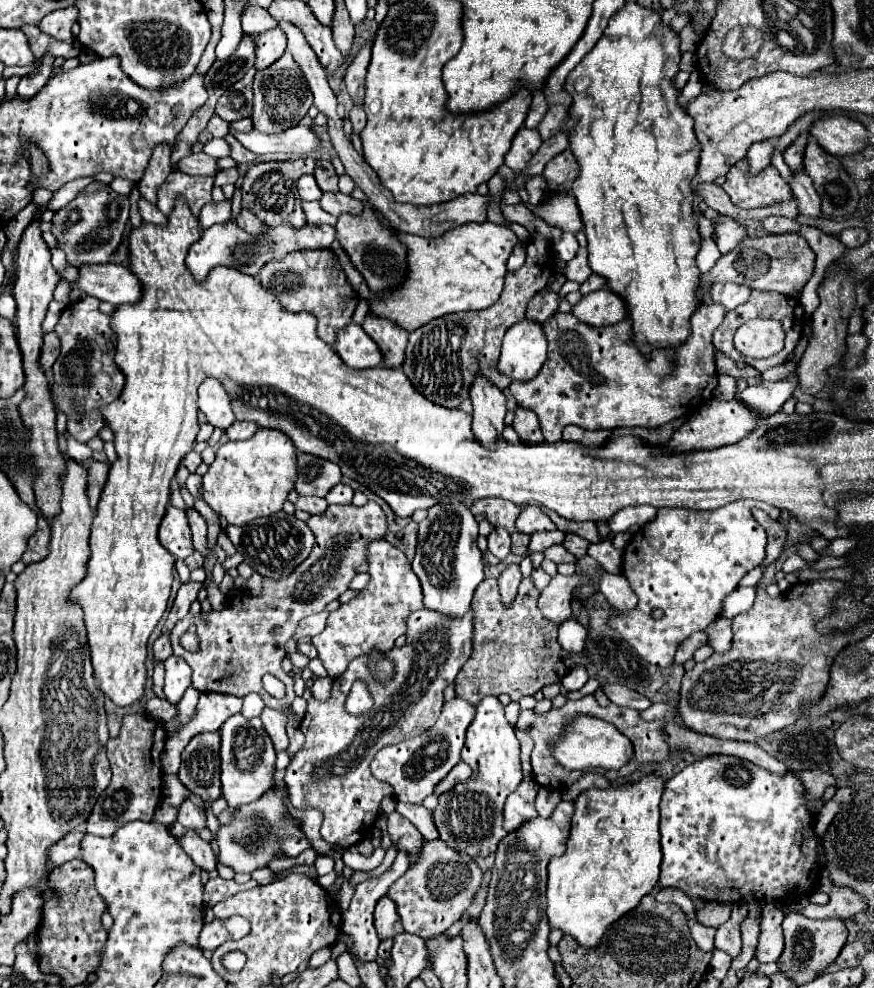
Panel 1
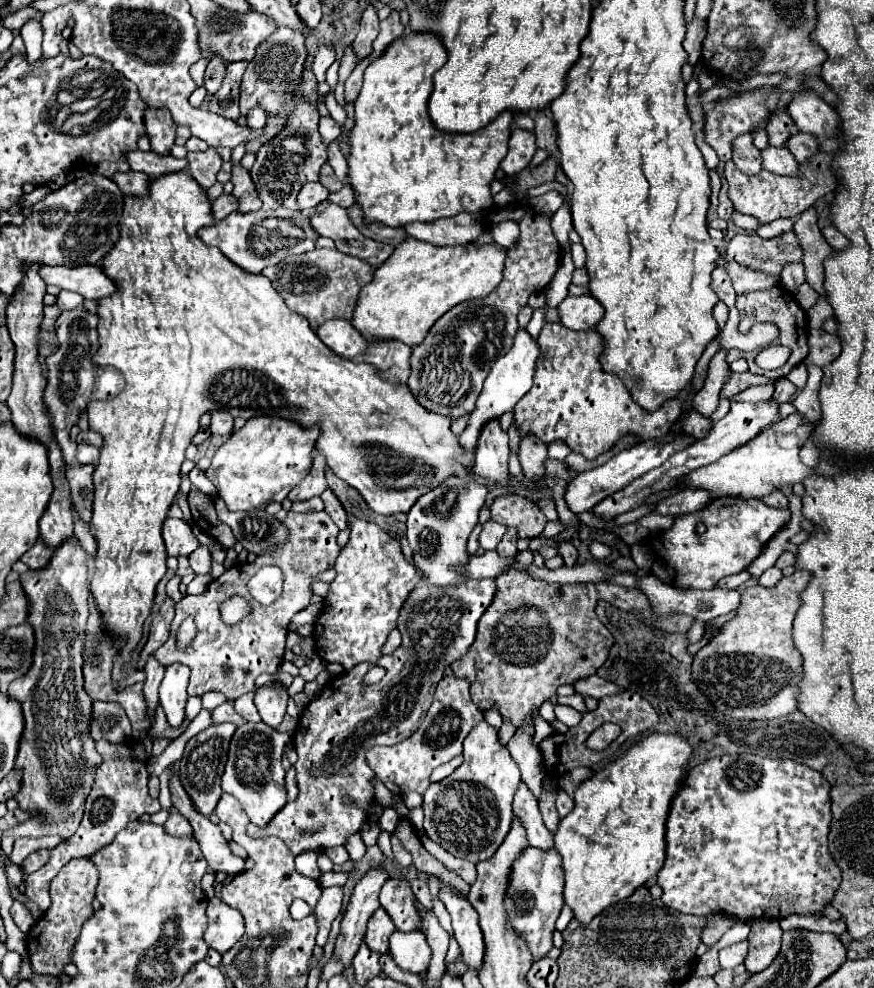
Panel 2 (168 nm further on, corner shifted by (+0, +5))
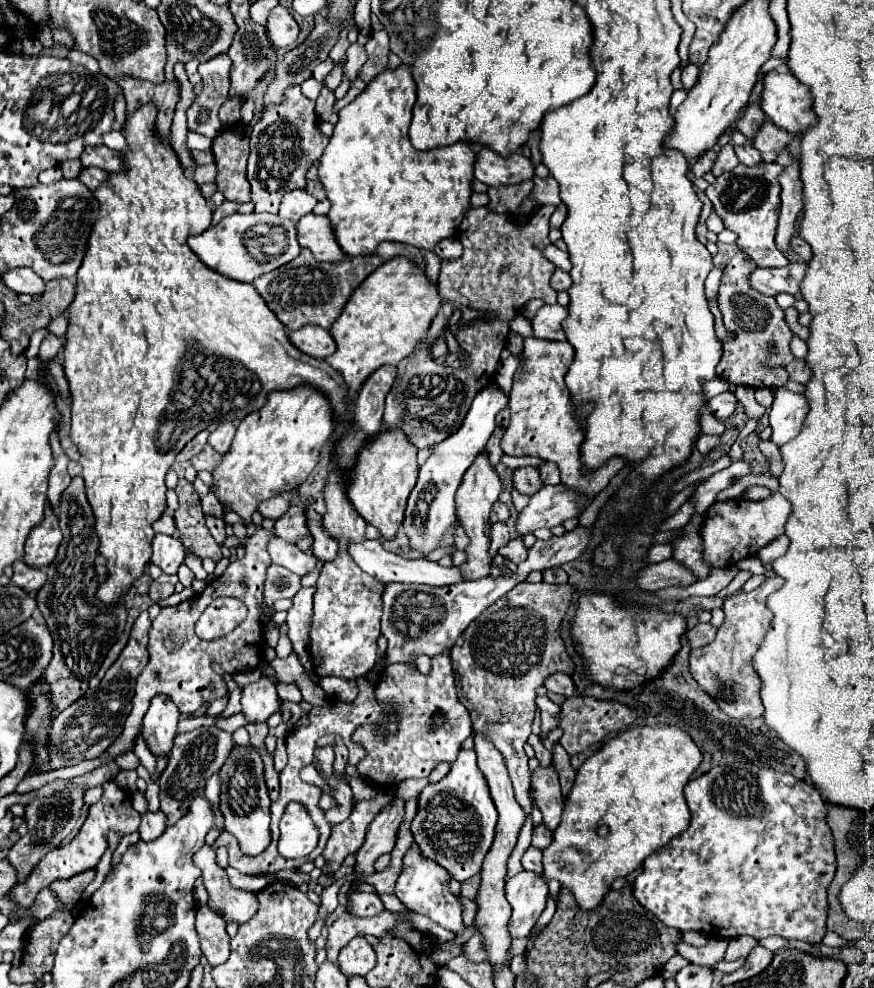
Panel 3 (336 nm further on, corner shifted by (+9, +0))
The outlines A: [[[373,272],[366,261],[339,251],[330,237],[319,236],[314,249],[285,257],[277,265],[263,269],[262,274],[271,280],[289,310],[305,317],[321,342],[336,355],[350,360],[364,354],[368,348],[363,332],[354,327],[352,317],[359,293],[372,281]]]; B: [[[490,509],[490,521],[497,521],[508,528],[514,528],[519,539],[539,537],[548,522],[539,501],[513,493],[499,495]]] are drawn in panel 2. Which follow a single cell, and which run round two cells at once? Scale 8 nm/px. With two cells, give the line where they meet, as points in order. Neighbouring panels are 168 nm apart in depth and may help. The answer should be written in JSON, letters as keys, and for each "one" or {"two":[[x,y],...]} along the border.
{"A":{"two":[[351,320],[329,319],[315,331]]},"B":"one"}

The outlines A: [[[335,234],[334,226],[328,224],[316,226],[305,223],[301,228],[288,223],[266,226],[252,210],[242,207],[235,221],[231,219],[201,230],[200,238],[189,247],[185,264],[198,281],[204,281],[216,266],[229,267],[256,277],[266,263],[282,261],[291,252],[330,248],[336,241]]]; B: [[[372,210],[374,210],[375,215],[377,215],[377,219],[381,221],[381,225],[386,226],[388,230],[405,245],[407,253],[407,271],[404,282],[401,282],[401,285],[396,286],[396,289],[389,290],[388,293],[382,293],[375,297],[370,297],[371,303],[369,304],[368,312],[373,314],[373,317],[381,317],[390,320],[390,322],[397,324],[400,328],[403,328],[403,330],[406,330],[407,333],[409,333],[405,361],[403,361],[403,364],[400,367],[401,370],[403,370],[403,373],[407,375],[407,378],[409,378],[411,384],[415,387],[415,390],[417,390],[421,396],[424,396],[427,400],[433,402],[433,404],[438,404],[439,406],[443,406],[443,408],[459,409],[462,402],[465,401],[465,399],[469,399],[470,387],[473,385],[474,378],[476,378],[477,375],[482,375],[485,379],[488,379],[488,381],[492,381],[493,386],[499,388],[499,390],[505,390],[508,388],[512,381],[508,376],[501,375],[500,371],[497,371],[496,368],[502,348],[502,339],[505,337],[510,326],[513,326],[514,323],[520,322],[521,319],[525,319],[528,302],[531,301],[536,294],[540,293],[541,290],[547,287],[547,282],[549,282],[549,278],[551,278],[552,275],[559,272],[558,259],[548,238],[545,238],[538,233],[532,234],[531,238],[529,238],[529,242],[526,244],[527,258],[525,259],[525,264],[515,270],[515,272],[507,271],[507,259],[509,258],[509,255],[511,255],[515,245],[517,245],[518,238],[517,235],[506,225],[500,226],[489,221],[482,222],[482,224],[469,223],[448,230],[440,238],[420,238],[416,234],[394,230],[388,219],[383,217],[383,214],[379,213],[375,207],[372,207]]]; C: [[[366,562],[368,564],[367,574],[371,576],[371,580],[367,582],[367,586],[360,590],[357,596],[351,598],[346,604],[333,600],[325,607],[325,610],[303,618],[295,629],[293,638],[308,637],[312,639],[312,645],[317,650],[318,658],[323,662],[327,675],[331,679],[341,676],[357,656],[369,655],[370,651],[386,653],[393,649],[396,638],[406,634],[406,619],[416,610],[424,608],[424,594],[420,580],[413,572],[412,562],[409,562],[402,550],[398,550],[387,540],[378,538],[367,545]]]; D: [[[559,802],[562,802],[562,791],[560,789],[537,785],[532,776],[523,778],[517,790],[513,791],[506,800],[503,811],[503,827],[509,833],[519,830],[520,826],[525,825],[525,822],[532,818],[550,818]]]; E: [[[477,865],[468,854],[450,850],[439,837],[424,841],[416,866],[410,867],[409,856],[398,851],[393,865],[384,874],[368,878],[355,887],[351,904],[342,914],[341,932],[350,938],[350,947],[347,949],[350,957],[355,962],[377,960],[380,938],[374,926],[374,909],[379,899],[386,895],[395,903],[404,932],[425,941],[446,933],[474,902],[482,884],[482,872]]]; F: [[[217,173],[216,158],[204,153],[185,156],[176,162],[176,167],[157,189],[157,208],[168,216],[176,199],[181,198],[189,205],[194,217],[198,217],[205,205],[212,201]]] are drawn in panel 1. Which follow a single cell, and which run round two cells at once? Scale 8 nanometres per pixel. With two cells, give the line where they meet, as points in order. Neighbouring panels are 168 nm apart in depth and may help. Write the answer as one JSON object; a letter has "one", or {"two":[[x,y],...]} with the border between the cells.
{"A":{"two":[[233,221],[254,236],[261,234],[266,226]]},"B":{"two":[[506,270],[503,276],[500,296],[487,307],[446,313],[435,317],[409,333]]},"C":{"two":[[342,603],[327,615],[323,629],[311,638]]},"D":{"two":[[540,786],[534,802],[539,816]]},"E":{"two":[[410,867],[387,890],[388,894]]},"F":{"two":[[173,169],[193,175],[211,175],[213,177]]}}

